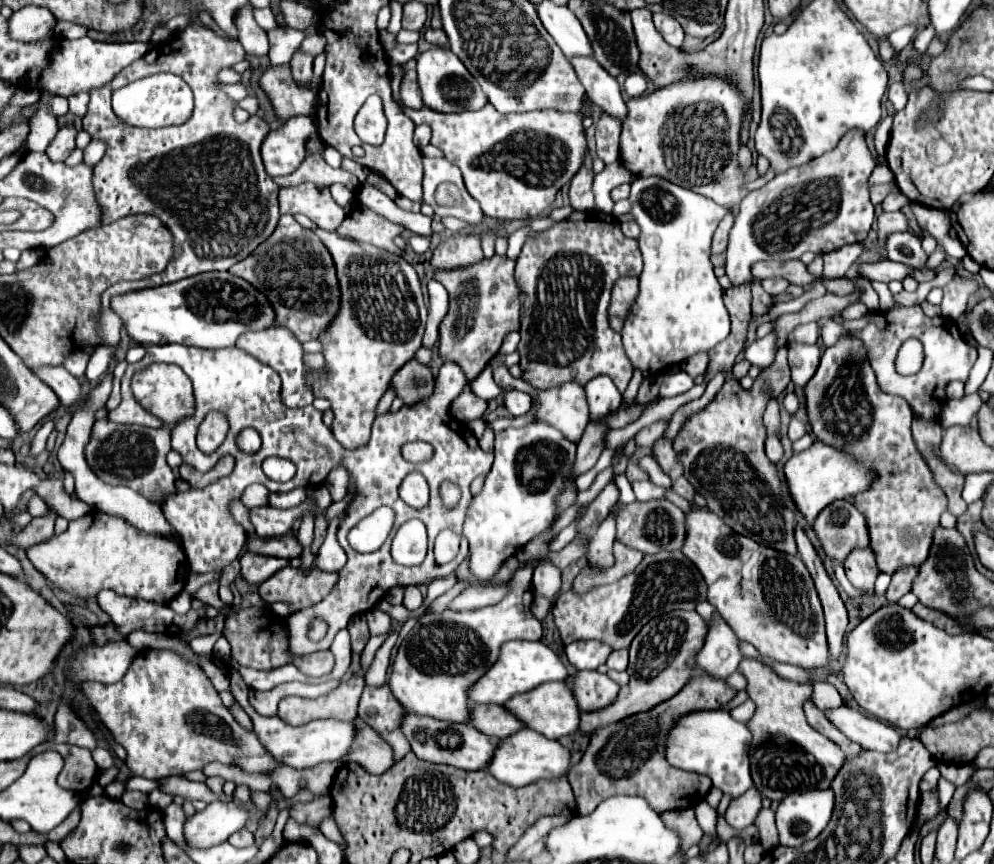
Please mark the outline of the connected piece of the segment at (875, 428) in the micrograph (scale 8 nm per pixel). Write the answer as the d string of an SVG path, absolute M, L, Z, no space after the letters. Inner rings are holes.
M842 333L840 339L828 347L820 359L820 367L816 375L810 379L810 383L804 387L806 395L806 407L810 417L812 433L834 447L844 449L846 453L854 455L862 463L874 467L880 475L878 481L874 481L874 487L866 493L860 493L854 497L856 509L866 517L868 531L870 531L870 545L876 555L878 569L882 573L894 575L896 571L904 567L920 569L922 563L926 563L926 555L930 555L930 543L934 539L934 531L940 527L940 515L946 511L948 499L942 487L936 483L932 469L924 461L924 457L918 453L912 435L910 435L910 421L914 417L910 405L900 395L884 393L878 387L878 381L874 377L874 371L868 363L866 347L858 339L854 339L850 333ZM846 363L854 377L846 375Z

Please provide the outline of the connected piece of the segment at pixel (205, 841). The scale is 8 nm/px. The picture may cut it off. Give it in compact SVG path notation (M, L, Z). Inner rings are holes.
M214 801L204 811L186 821L186 839L194 847L212 847L228 841L228 837L246 827L248 809L232 801Z

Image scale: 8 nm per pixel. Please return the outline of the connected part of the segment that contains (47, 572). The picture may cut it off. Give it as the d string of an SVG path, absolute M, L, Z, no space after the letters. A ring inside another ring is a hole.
M92 511L78 521L70 521L68 529L60 535L50 537L26 551L30 563L50 581L60 585L62 589L74 593L76 597L94 597L102 589L112 589L118 595L140 597L152 603L168 603L174 595L178 595L188 579L188 561L180 543L174 539L164 539L158 535L148 535L138 531L130 523L120 517L110 517L106 513Z

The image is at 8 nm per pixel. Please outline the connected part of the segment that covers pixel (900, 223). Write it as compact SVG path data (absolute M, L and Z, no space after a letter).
M902 211L896 213L882 213L878 219L878 245L876 245L876 257L886 259L886 235L892 235L894 231L906 231L908 221Z

